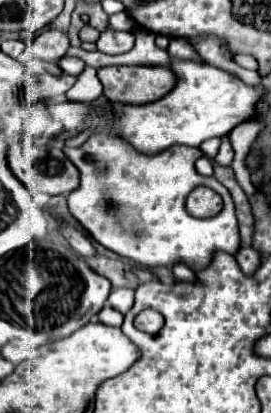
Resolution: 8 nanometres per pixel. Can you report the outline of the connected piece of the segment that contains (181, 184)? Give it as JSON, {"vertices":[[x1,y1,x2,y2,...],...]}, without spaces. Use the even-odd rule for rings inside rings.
{"vertices":[[92,135,80,147,74,149,64,147,64,153,80,171,80,187,68,195,68,209,82,223,82,227,106,249,148,269,154,267,172,269,176,263,184,263,196,273,204,271,210,265,214,253,218,251,226,251,230,255,238,253,240,229,238,229,232,197,216,177,204,177,194,169,194,161,202,157,200,149,176,145,156,155,142,155,134,147,130,147,122,137],[198,185,206,185,222,197,222,201,226,203,226,219,194,219,186,213,184,201,188,193]]}

